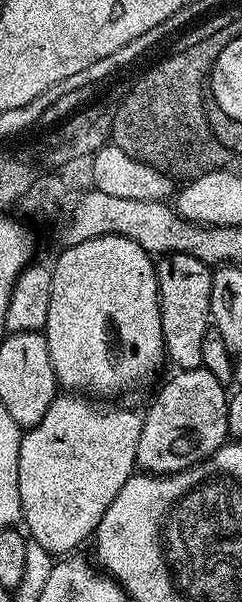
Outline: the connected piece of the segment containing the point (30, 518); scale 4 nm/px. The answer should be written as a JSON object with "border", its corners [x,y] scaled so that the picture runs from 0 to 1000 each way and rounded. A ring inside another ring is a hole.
{"border":[[[244,654],[165,701],[91,723],[87,855],[132,902],[149,909],[157,904],[174,919],[285,920],[364,890],[372,895],[442,841],[475,834],[492,814],[554,789],[587,686],[450,669],[467,668],[388,668],[335,654]]]}

